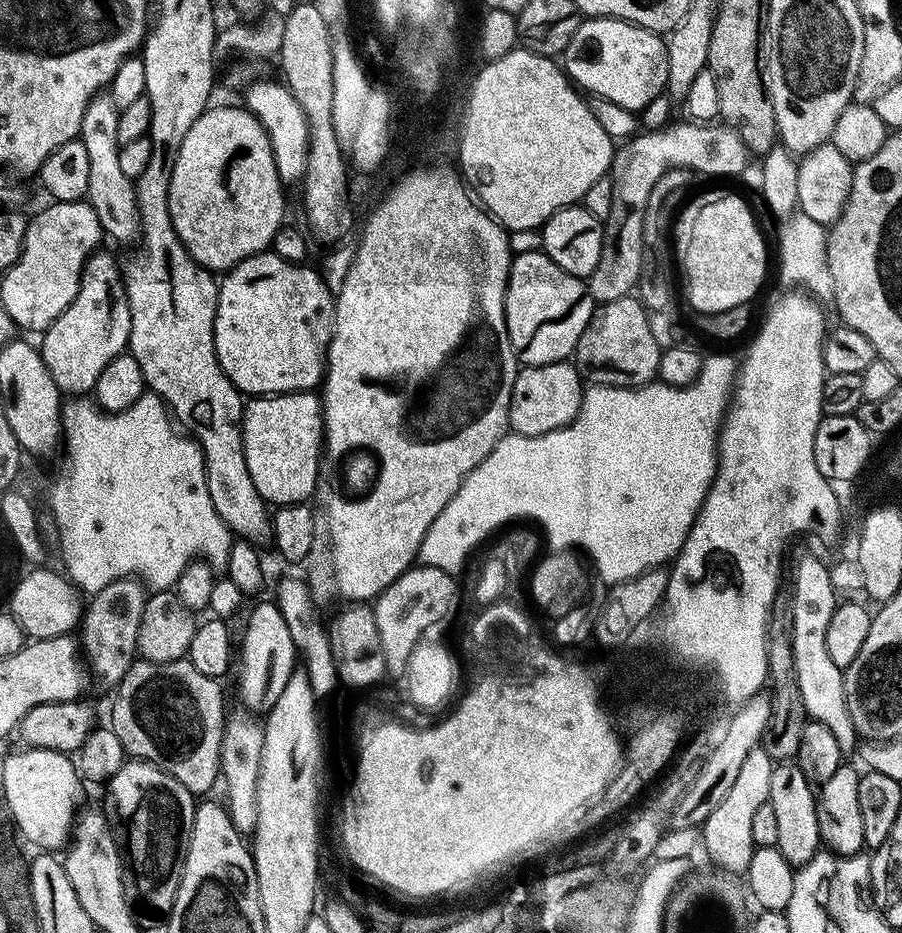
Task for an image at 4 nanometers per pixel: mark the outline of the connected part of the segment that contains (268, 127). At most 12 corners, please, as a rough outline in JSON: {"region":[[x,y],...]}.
{"region":[[256,80],[242,104],[264,127],[280,179],[306,170],[306,114],[280,82]]}

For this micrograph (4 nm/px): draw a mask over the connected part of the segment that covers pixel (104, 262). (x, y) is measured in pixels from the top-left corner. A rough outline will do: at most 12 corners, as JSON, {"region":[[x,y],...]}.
{"region":[[105,250],[39,341],[66,396],[127,349],[121,265]]}

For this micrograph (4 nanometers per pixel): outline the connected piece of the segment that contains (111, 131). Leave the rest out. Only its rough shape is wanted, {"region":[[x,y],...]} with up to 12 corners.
{"region":[[97,94],[78,138],[86,203],[105,237],[140,235],[135,183],[118,163],[120,111]]}

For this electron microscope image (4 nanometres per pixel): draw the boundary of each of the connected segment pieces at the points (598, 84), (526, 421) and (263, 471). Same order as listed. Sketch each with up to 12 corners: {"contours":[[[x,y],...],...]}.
{"contours":[[[581,19],[562,67],[639,113],[665,91],[665,41],[628,20]],[[572,362],[521,367],[509,429],[541,436],[580,413]],[[309,390],[249,399],[246,466],[272,506],[311,501],[324,406]]]}

